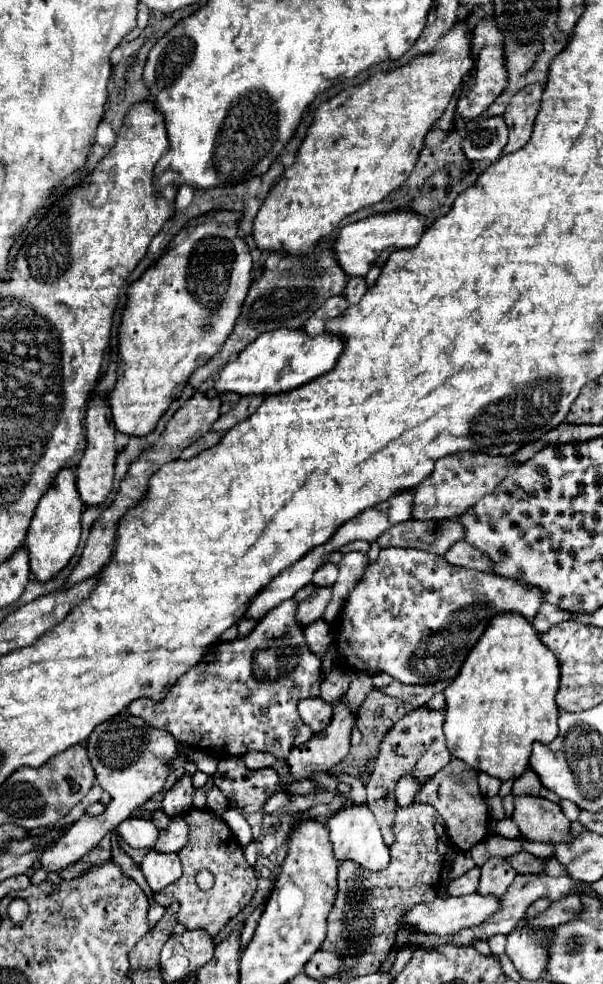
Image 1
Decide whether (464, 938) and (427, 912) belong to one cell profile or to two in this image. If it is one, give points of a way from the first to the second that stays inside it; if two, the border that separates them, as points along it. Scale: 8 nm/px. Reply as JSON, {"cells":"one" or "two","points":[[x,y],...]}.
{"cells":"two","points":[[419,934],[447,936],[458,933],[461,929],[478,928],[479,925],[482,925],[486,920],[490,920],[495,913],[499,912],[500,898]]}

